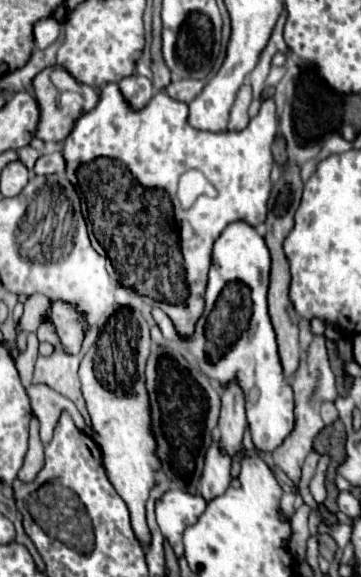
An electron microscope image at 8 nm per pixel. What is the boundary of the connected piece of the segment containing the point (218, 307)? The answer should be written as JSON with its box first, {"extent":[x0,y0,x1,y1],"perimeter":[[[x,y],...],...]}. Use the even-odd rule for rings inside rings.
{"extent":[152,220,294,452],"perimeter":[[[240,220],[230,224],[214,244],[210,280],[206,288],[206,310],[196,324],[194,336],[190,340],[182,340],[176,334],[170,318],[160,308],[152,308],[152,318],[156,320],[164,338],[184,344],[198,358],[204,374],[220,380],[222,386],[236,378],[246,396],[246,416],[252,440],[258,450],[266,452],[282,444],[294,426],[292,390],[282,376],[276,336],[266,306],[268,274],[270,252],[264,238],[256,232],[254,226]],[[240,312],[246,316],[244,326],[240,326]]]}

